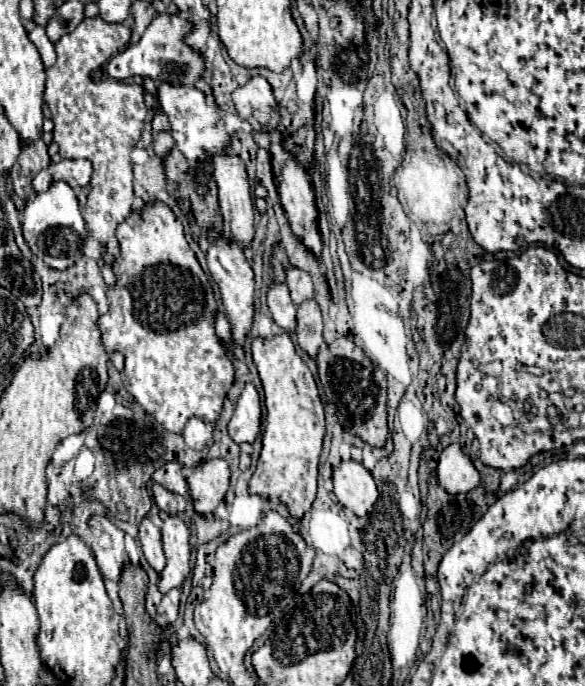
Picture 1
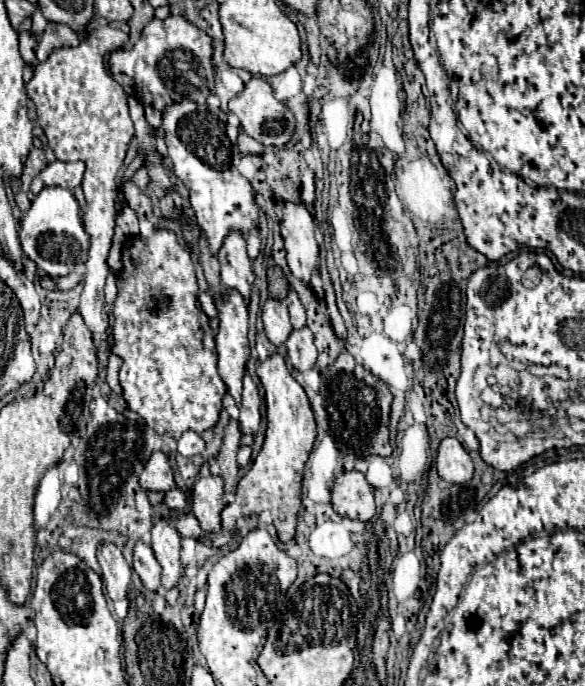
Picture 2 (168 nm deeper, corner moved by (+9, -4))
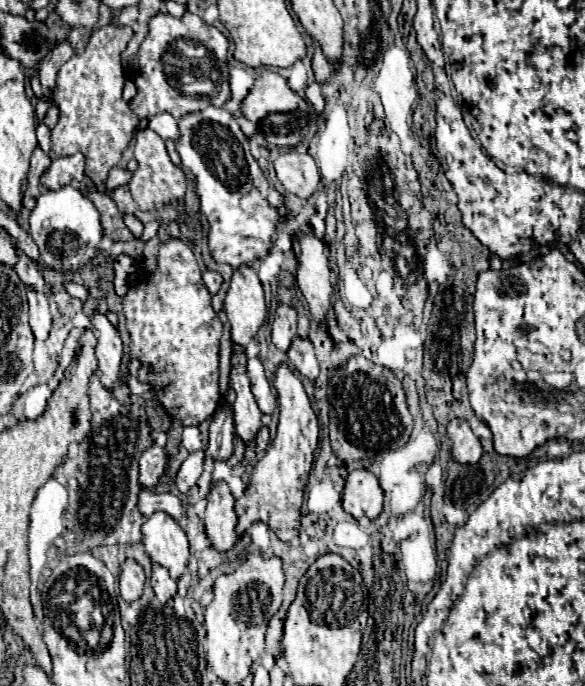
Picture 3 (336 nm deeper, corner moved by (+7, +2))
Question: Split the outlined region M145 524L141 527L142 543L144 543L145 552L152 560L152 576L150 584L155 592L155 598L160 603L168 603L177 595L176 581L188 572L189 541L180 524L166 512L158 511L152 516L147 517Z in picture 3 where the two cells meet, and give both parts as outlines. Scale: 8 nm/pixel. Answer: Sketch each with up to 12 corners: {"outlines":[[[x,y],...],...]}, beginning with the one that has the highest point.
{"outlines":[[[166,512],[147,517],[142,543],[174,581],[188,572],[189,541]],[[152,563],[150,584],[155,598],[168,603],[177,595],[169,570]]]}

